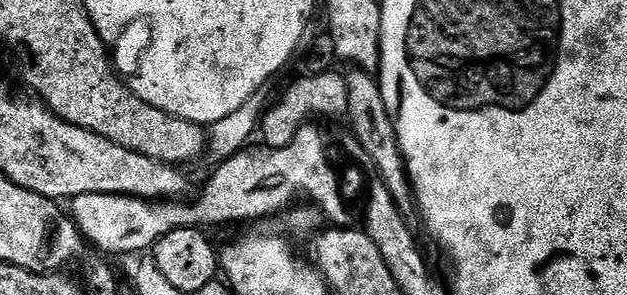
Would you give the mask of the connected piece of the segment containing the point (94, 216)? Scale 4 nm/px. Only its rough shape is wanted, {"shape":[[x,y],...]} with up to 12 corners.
{"shape":[[330,144],[286,146],[219,161],[193,204],[72,197],[81,237],[112,256],[170,230],[284,214],[304,195],[347,225]]}

